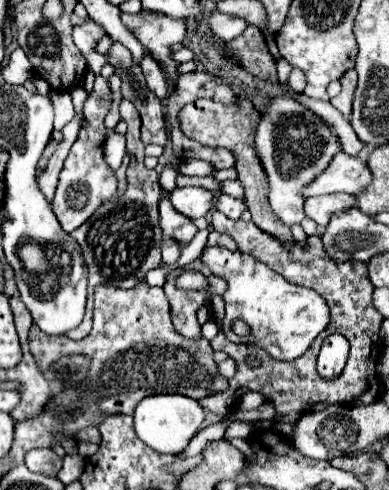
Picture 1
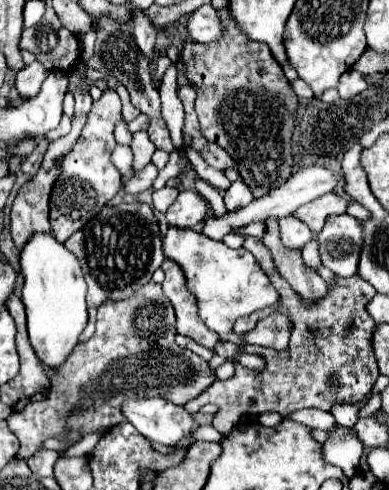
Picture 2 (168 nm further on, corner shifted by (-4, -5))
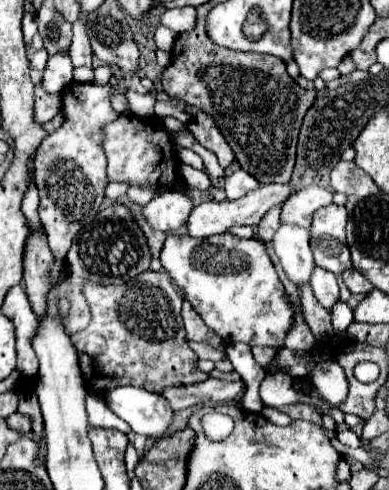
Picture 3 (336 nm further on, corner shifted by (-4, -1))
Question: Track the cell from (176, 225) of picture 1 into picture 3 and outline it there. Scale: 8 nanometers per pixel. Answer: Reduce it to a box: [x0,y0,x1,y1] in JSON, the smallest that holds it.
[160,233,292,347]

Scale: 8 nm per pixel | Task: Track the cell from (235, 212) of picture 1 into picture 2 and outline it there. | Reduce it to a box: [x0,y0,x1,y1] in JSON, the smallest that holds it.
[224,179,252,211]

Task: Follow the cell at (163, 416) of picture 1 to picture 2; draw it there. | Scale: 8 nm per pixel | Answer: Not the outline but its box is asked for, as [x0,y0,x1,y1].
[122,397,194,445]

